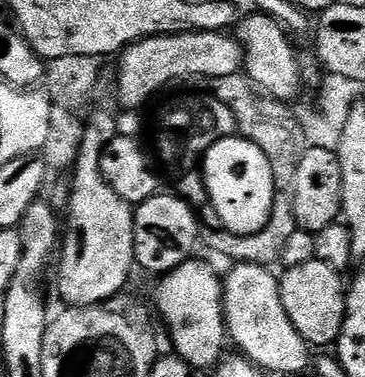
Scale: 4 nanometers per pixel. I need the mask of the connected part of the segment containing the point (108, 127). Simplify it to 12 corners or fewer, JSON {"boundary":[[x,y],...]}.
{"boundary":[[85,120],[57,260],[63,304],[108,301],[136,270],[135,208],[106,184],[120,127]]}

